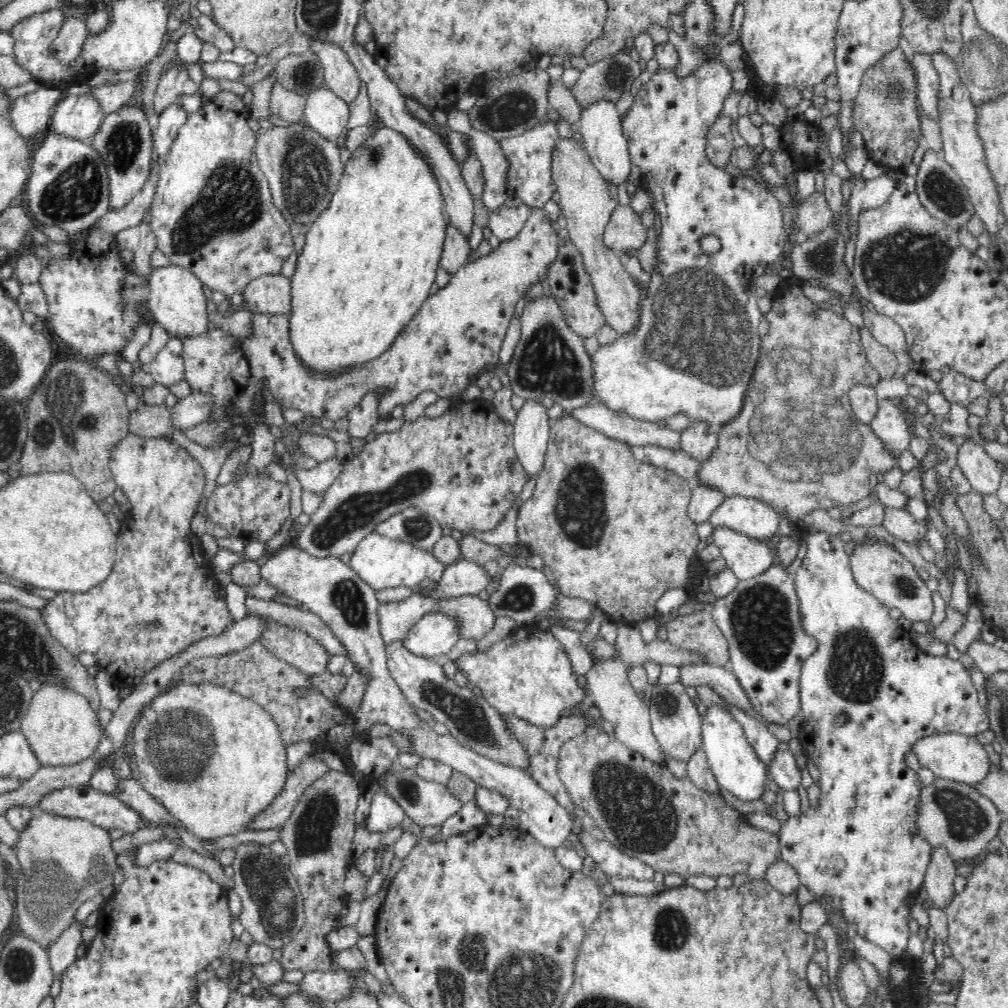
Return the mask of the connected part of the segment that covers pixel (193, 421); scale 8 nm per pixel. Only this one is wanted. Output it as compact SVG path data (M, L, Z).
M192 392L186 398L181 398L170 409L172 429L182 433L209 420L212 410L213 396Z

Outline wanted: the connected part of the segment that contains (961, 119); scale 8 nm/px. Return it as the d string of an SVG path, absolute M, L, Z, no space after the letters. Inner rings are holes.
M932 54L932 66L939 76L939 127L942 139L942 153L945 162L956 172L970 195L970 203L974 205L975 214L984 223L985 229L998 235L998 216L1000 212L999 194L997 187L986 165L986 154L982 146L981 137L977 133L977 112L972 102L970 91L961 81L954 62L946 55Z

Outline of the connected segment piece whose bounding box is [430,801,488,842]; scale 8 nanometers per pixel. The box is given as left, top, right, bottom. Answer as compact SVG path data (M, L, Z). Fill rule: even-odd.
M474 801L463 803L460 812L456 812L456 814L448 818L448 820L442 824L441 831L430 839L432 839L432 842L446 840L450 835L467 832L474 827L488 823L488 818L485 814L482 809L476 807Z

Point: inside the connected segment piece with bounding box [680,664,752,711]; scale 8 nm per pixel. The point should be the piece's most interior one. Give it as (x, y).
(721, 679)

